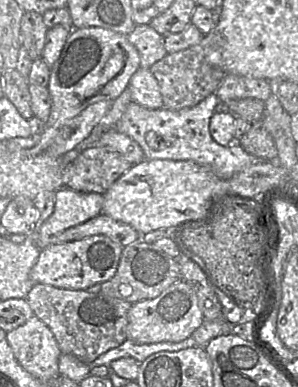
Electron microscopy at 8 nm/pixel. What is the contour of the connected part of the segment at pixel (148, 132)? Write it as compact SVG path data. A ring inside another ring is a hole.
M215 93L193 107L178 111L166 108L151 110L131 102L115 124L115 129L136 141L147 160L193 161L210 169L218 178L229 180L256 162L267 160L248 154L239 143L233 142L229 146L222 146L212 138L209 123L220 102Z

